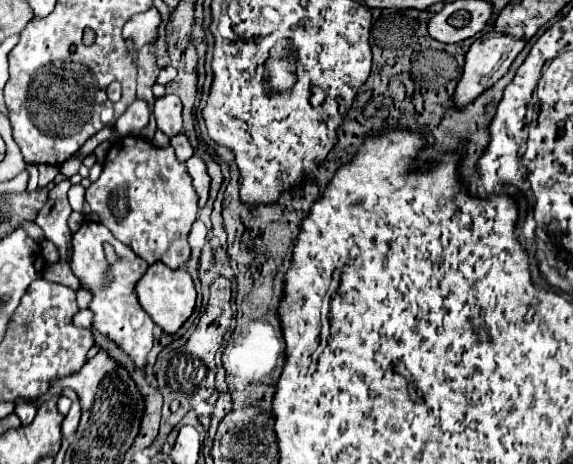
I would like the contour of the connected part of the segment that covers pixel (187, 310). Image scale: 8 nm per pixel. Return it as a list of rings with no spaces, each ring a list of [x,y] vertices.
[[[161,261],[149,265],[145,275],[137,281],[135,293],[137,293],[139,305],[149,313],[153,323],[157,323],[167,333],[175,333],[189,319],[189,315],[193,313],[193,307],[195,307],[195,299],[197,299],[195,285],[193,285],[193,279],[187,273],[187,269],[185,267],[169,269]]]

